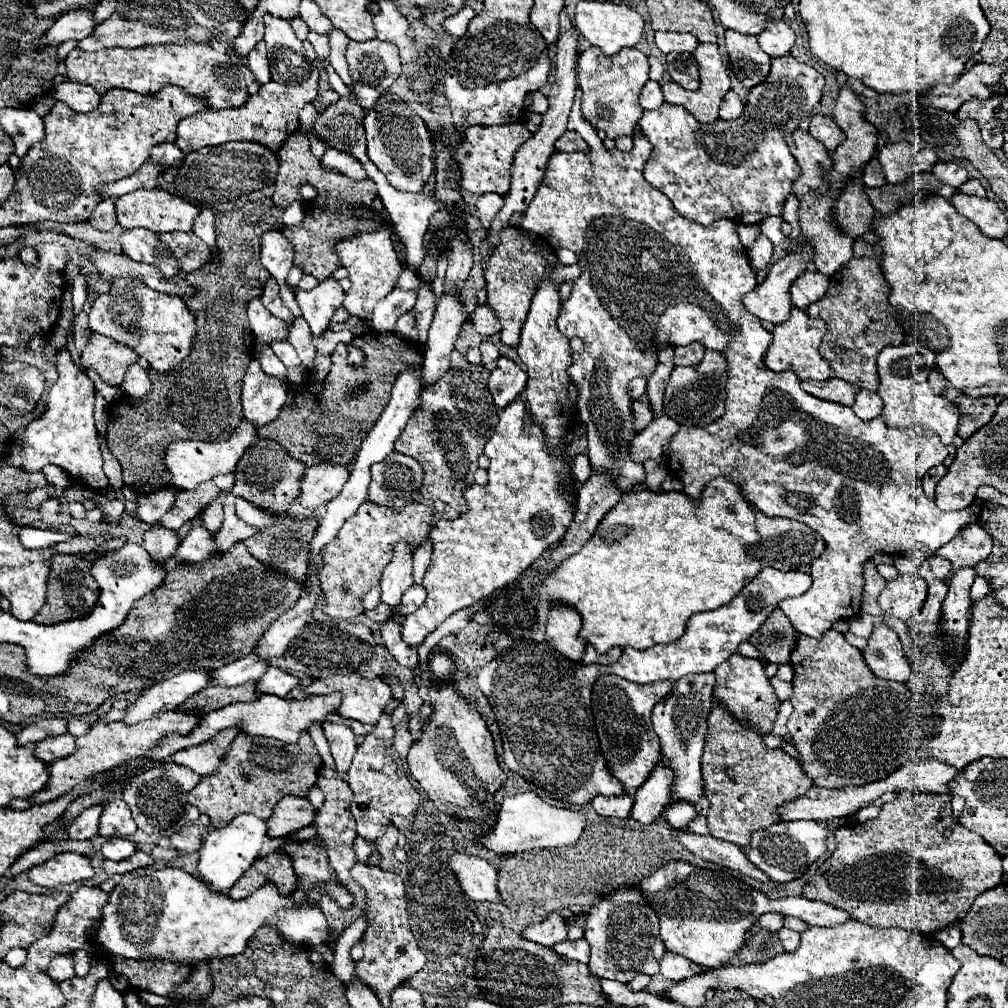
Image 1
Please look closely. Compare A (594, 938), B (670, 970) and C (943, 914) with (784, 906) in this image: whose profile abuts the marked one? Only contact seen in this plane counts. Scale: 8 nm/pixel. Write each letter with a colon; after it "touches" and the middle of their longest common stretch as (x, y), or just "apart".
A: touches (653, 911)
B: touches (685, 957)
C: touches (830, 904)

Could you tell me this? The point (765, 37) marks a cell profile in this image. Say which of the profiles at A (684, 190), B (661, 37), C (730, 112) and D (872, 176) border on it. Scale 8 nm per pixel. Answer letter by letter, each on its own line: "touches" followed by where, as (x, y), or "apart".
A: touches (780, 56)
B: apart
C: apart
D: apart

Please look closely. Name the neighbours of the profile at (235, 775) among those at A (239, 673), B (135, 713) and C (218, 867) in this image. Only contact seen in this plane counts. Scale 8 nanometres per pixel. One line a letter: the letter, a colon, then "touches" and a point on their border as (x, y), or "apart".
A: apart
B: apart
C: touches (242, 813)

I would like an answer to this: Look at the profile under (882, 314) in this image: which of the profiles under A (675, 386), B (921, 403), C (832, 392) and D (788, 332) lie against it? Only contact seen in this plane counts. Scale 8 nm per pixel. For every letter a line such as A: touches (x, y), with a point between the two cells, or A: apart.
A: apart
B: touches (876, 361)
C: touches (846, 381)
D: touches (821, 340)

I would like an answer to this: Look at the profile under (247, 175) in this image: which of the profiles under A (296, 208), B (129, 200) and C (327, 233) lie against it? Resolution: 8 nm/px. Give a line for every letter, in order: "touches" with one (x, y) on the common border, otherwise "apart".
A: apart
B: touches (187, 201)
C: touches (277, 168)

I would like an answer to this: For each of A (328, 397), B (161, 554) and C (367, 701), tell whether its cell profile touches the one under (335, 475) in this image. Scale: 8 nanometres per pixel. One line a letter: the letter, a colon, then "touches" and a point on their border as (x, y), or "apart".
A: touches (328, 463)
B: apart
C: apart

